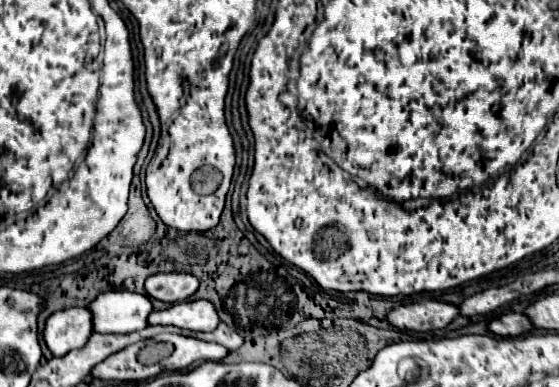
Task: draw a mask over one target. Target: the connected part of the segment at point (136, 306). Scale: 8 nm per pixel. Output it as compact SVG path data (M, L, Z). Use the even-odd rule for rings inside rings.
M133 291L101 293L91 305L95 333L133 333L145 329L153 303L147 295Z

